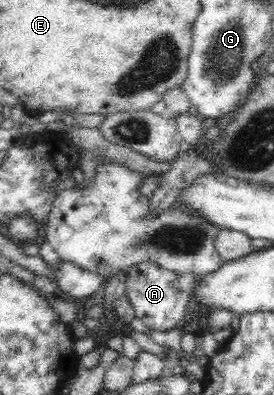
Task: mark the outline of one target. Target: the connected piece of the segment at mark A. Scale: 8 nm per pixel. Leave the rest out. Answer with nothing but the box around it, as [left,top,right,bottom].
[123,262,199,331]

